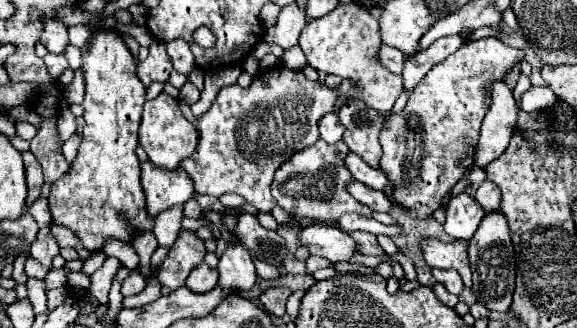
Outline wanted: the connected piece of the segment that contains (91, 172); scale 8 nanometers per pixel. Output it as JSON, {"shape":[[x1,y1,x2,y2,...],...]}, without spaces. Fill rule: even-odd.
{"shape":[[95,28,89,40,89,52,83,56,85,70,85,128,83,142,71,170,65,178,59,178,51,184,49,194,49,210,53,216,53,224,69,228,85,250,95,252,105,246,105,238,115,238,121,242,131,242,131,238,139,232,151,232,155,220,149,220,145,210,145,194,141,190,141,168,135,154,137,148,137,130,141,122,141,112,145,104,145,86,137,78,137,62,127,50,123,38,107,28]]}

